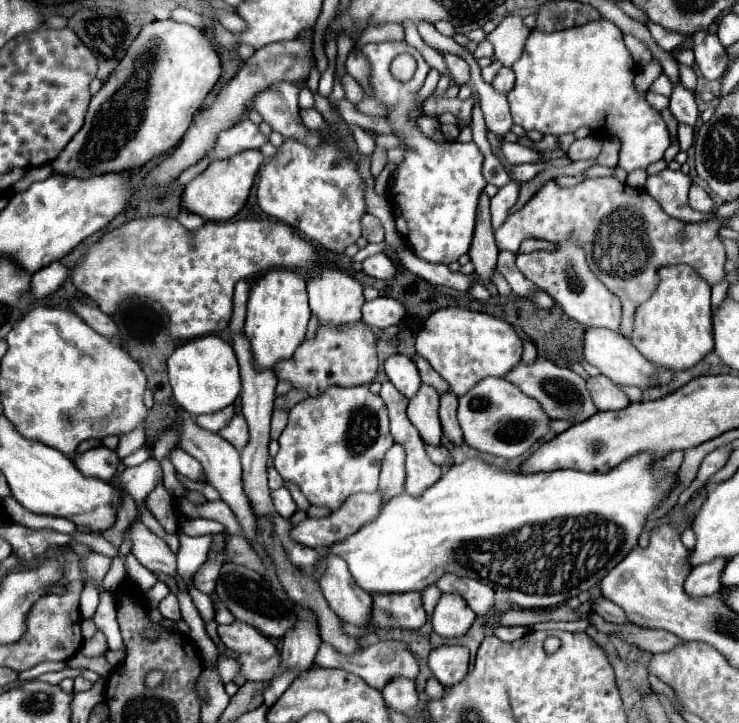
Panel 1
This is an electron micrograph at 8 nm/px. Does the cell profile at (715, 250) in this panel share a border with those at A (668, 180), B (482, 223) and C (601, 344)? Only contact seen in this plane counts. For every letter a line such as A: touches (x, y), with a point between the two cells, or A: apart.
A: touches (669, 214)
B: touches (495, 242)
C: touches (623, 335)

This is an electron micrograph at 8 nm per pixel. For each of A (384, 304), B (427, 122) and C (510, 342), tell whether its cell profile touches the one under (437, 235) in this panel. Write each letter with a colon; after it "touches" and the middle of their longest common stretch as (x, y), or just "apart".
A: apart
B: touches (426, 134)
C: apart

